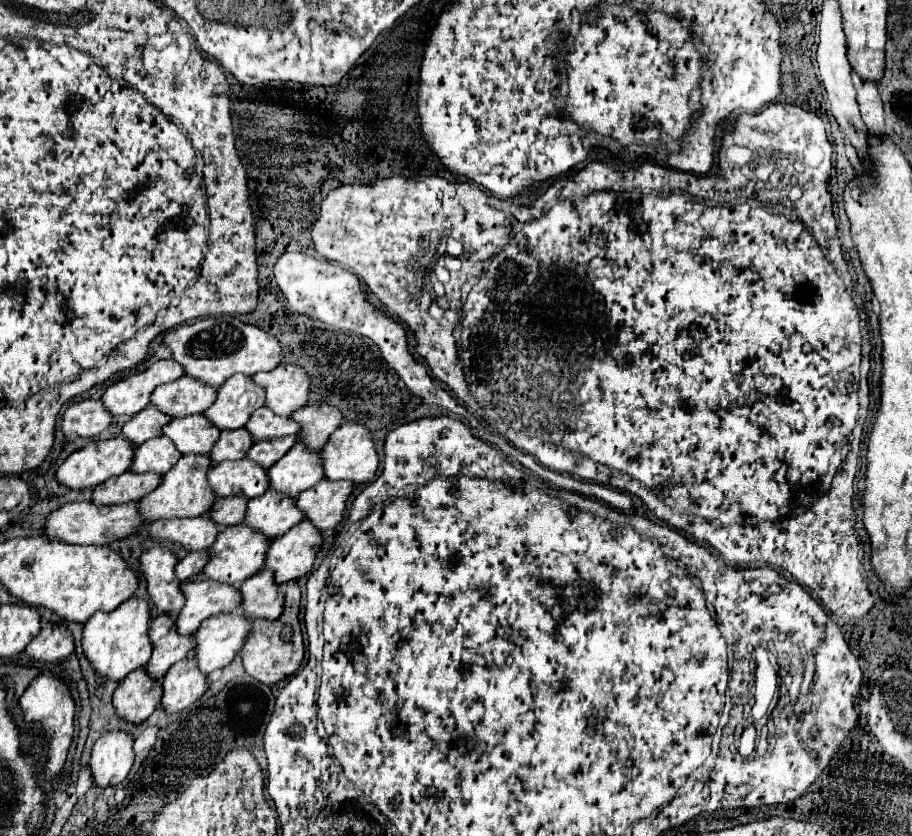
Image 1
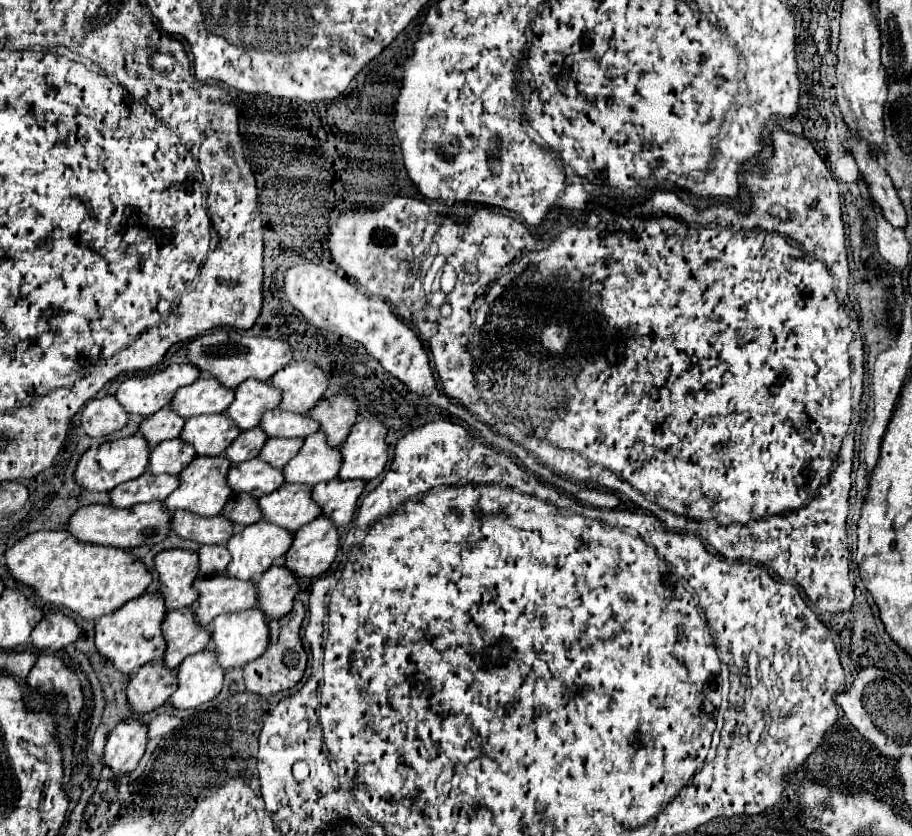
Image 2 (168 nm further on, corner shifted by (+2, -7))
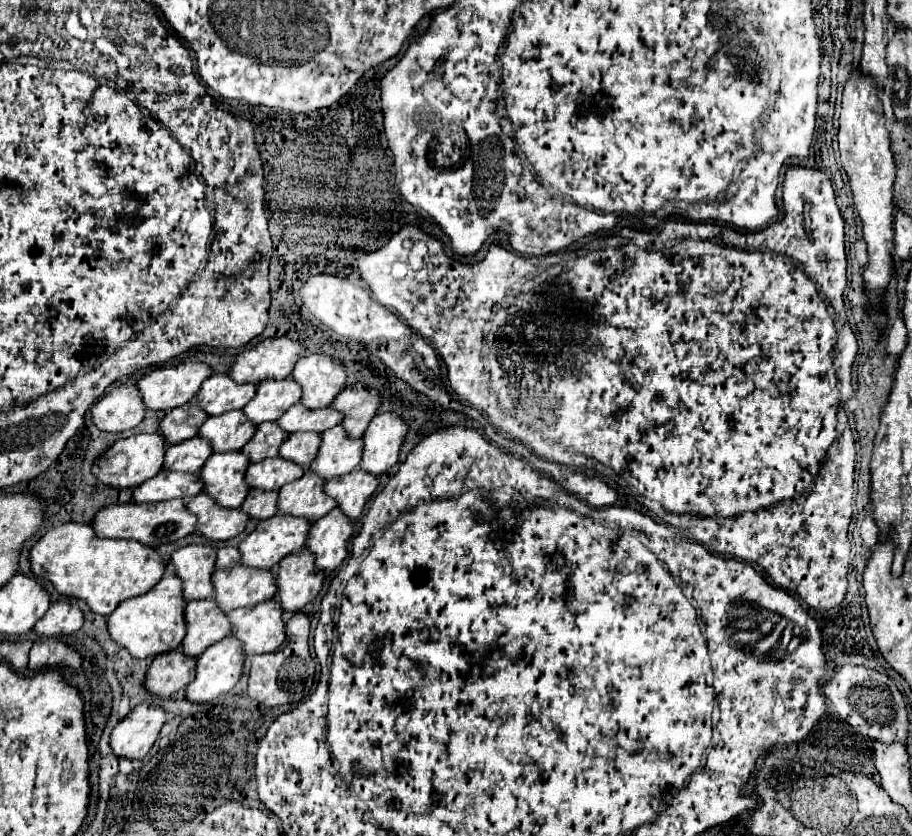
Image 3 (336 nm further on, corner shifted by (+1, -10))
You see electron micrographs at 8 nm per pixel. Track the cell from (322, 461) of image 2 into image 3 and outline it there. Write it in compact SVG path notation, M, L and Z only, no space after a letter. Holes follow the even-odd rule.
M339 424L323 432L319 454L309 468L321 474L323 478L331 480L335 476L345 476L351 470L355 470L361 462L361 454L363 454L363 440L349 438L345 428Z

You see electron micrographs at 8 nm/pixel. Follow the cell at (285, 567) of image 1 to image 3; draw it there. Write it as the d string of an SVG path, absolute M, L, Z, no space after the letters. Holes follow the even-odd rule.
M333 508L327 516L311 524L307 548L315 554L315 564L323 570L335 570L347 558L347 544L353 536L353 522L341 508Z

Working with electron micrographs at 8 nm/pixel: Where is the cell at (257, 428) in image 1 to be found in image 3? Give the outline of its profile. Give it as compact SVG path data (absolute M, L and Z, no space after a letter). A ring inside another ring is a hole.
M301 404L291 406L279 420L277 424L287 430L289 434L293 432L301 432L301 430L309 430L309 432L325 432L337 424L341 424L343 414L339 410L333 408L317 408L317 410L309 410Z

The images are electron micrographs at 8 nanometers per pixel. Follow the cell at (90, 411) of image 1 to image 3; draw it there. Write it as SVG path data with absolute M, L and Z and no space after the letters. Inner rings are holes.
M117 386L91 408L91 414L99 430L125 432L143 420L145 410L137 386Z

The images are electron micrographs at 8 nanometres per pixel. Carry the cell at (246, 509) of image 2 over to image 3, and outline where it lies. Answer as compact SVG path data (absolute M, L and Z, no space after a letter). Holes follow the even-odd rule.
M253 488L253 490L247 494L247 498L245 498L241 510L247 512L251 518L267 520L267 518L271 518L273 514L277 514L277 498L279 498L277 492L267 492L267 490L257 490L257 488Z

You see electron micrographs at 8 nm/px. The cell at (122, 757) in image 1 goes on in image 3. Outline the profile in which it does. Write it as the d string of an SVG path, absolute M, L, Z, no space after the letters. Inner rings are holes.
M155 704L135 706L111 732L111 748L117 756L143 758L155 744L165 724L165 710Z

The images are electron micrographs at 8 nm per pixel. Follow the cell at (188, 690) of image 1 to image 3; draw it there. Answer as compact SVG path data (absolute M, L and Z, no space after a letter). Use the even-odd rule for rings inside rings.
M231 634L209 646L197 664L197 676L187 686L187 698L191 702L211 702L221 694L227 694L241 678L245 654L241 654L241 642Z

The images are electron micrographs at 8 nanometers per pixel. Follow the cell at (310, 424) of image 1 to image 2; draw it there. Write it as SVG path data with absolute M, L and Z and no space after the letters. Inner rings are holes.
M336 395L320 401L312 411L308 411L308 417L318 421L330 447L340 447L348 437L350 427L356 423L358 411L350 397Z

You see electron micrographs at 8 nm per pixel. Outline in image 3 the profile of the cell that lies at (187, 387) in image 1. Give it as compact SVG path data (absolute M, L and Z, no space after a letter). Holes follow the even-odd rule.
M213 374L203 382L197 400L207 414L215 416L229 410L239 410L253 398L255 390L257 386L237 384L227 374Z

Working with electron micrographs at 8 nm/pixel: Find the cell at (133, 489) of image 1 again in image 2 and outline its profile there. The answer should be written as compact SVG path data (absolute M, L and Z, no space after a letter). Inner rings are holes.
M144 473L138 479L132 479L128 483L122 483L114 487L110 495L110 505L116 509L128 509L138 503L148 503L148 501L164 501L176 487L178 487L178 477L172 475L150 475Z

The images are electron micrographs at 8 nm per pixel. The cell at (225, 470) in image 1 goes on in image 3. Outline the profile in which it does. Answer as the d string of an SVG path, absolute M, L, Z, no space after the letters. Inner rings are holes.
M267 458L263 462L253 462L247 470L247 482L253 488L261 490L281 490L287 482L293 482L303 476L303 468L295 462L283 458Z

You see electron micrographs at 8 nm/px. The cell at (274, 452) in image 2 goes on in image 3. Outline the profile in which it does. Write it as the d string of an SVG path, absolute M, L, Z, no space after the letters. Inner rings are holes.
M309 432L289 434L289 438L281 446L279 456L307 468L309 462L313 462L313 458L317 456L319 446L321 446L321 434L309 434Z

